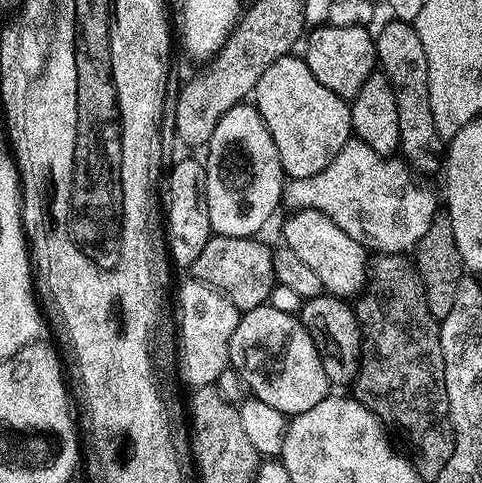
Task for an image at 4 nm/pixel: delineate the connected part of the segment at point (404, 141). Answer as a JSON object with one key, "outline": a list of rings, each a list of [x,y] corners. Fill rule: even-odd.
{"outline":[[[388,19],[380,33],[375,34],[375,39],[376,60],[394,91],[394,103],[398,103],[399,152],[408,168],[417,174],[436,173],[439,169],[441,172],[446,161],[446,141],[438,135],[438,127],[434,127],[434,111],[430,111],[430,75],[426,50],[422,48],[422,39],[418,39],[415,24]]]}

